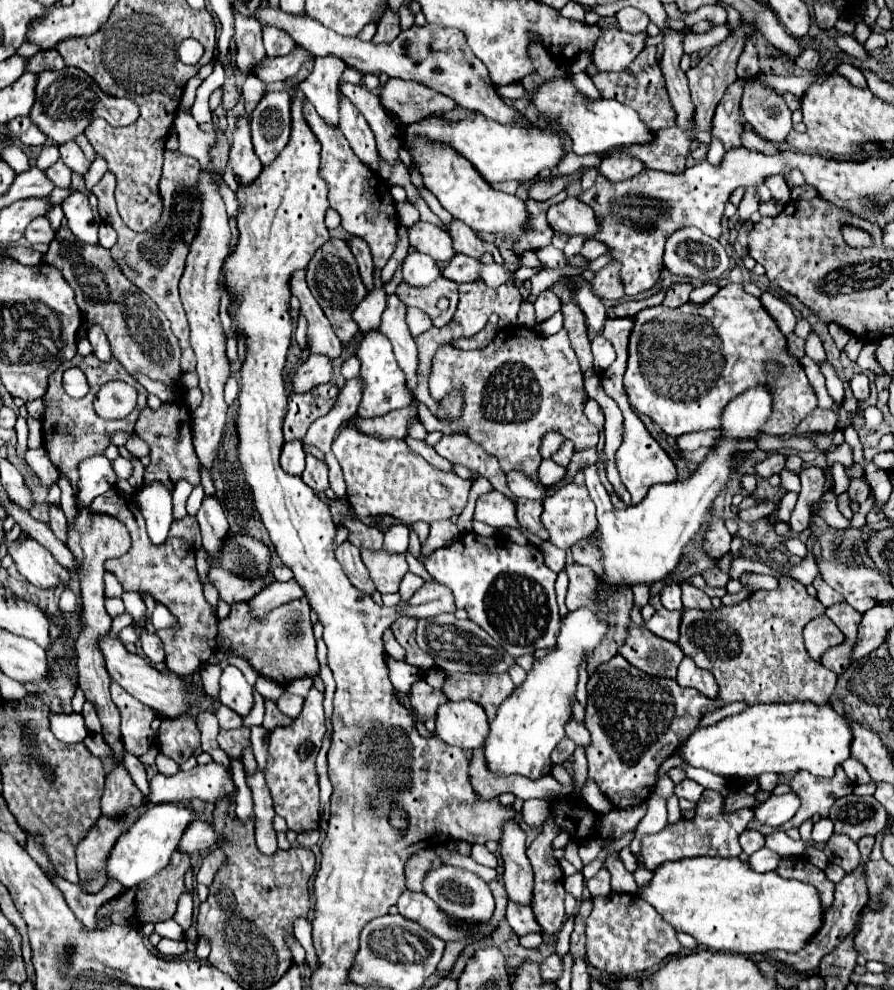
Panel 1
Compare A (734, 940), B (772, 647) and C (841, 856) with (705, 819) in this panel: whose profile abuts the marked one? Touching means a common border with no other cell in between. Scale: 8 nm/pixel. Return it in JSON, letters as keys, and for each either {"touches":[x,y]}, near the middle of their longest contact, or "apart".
{"A":{"touches":[696,856]},"B":"apart","C":"apart"}

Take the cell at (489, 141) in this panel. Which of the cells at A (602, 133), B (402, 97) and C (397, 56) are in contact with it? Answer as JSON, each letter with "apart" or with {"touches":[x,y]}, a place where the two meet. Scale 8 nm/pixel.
{"A":{"touches":[553,124]},"B":{"touches":[418,121]},"C":{"touches":[498,120]}}

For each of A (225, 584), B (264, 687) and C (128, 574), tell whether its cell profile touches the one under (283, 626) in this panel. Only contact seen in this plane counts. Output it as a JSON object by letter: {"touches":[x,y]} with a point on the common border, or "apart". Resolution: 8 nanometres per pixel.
{"A":{"touches":[238,601]},"B":{"touches":[272,680]},"C":{"touches":[216,634]}}

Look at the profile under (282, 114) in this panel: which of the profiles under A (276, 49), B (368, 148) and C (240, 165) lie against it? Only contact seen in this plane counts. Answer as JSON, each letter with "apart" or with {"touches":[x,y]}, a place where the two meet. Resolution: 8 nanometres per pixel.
{"A":"apart","B":"apart","C":{"touches":[253,146]}}

